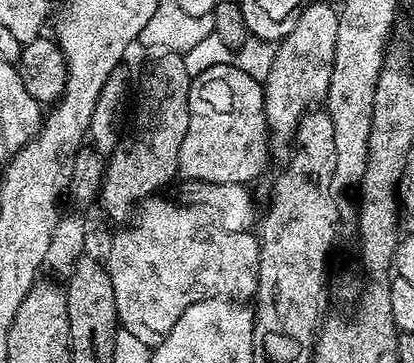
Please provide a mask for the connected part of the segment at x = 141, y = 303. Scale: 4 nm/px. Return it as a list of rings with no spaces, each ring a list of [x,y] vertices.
[[[162,195],[148,197],[137,206],[133,214],[134,222],[115,235],[110,258],[104,261],[112,279],[112,291],[116,295],[119,326],[125,332],[136,335],[140,343],[151,347],[164,343],[168,331],[176,327],[176,319],[180,319],[180,315],[184,315],[192,303],[213,297],[250,299],[258,292],[260,247],[257,236],[250,231],[224,231],[211,210],[177,200],[165,201],[164,198]]]

